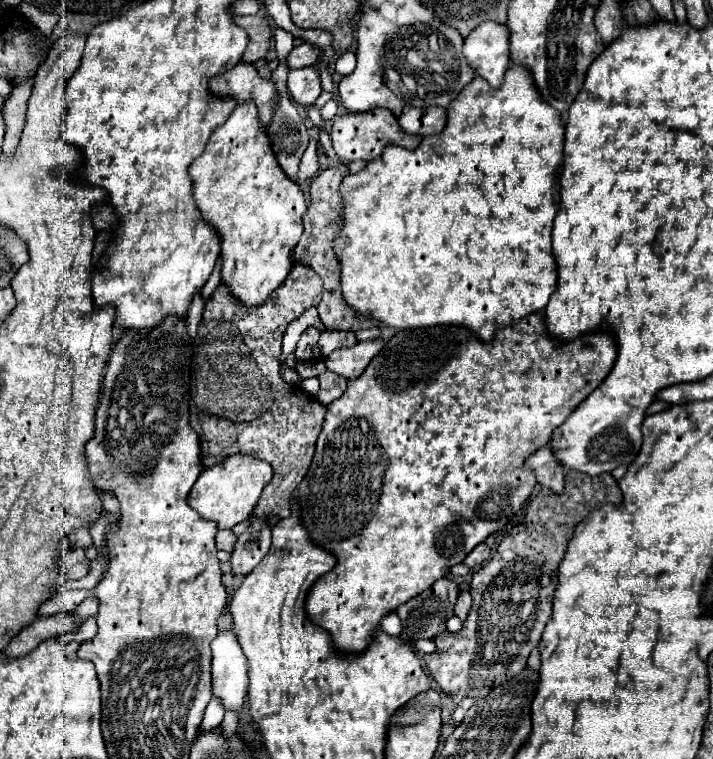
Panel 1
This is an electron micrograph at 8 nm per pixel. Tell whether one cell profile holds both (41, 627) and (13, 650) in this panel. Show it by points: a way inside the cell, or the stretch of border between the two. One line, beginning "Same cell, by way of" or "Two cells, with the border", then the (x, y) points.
Same cell, by way of (29, 644)

